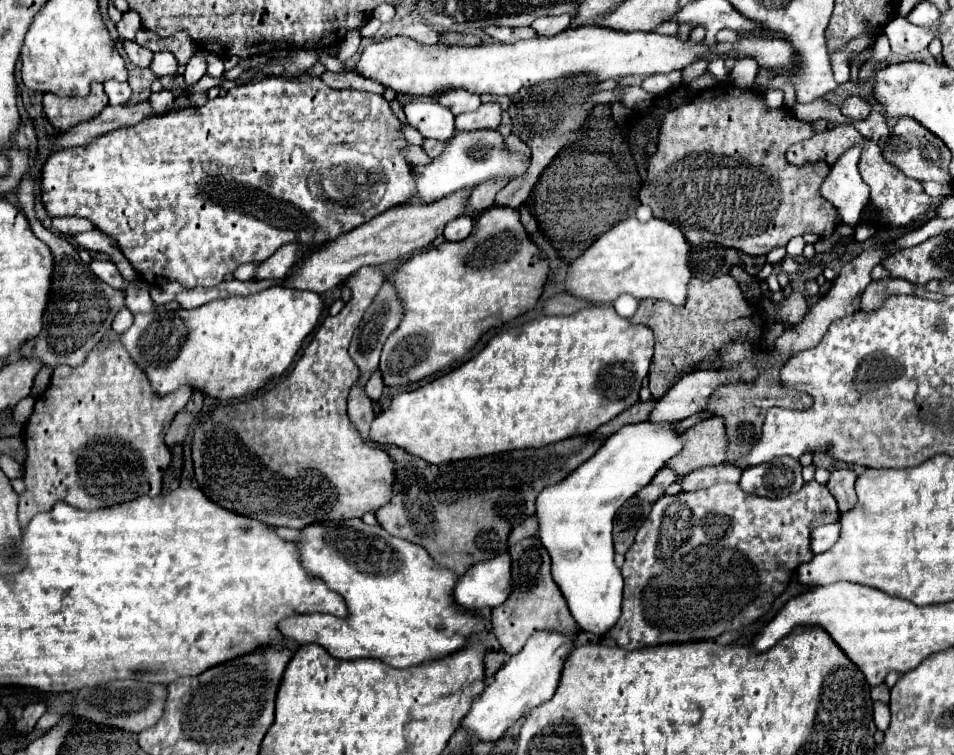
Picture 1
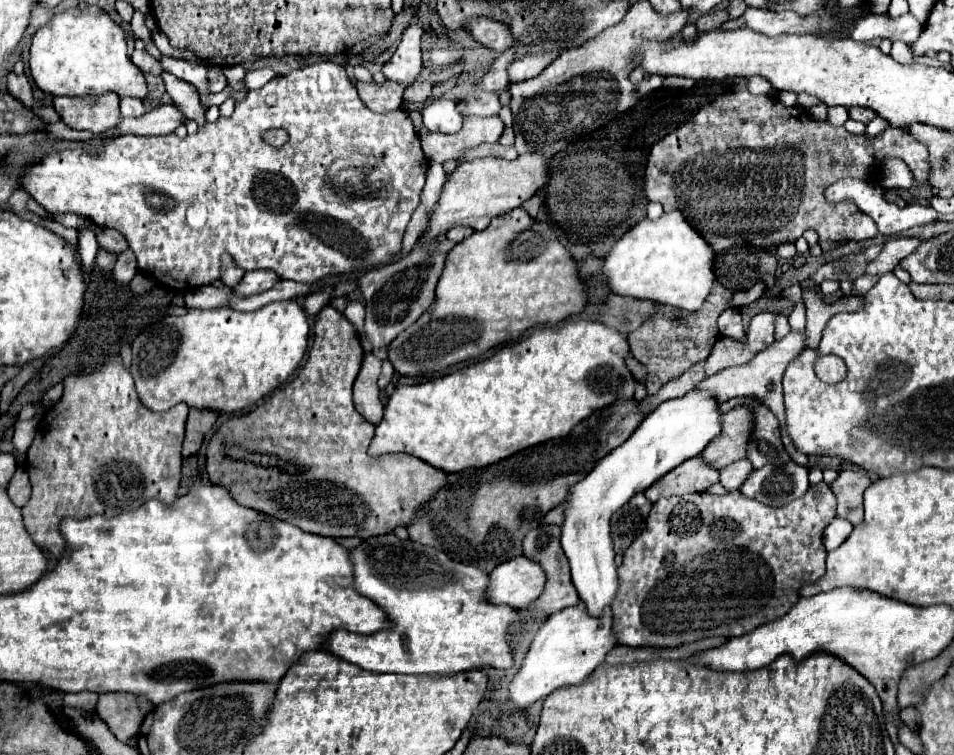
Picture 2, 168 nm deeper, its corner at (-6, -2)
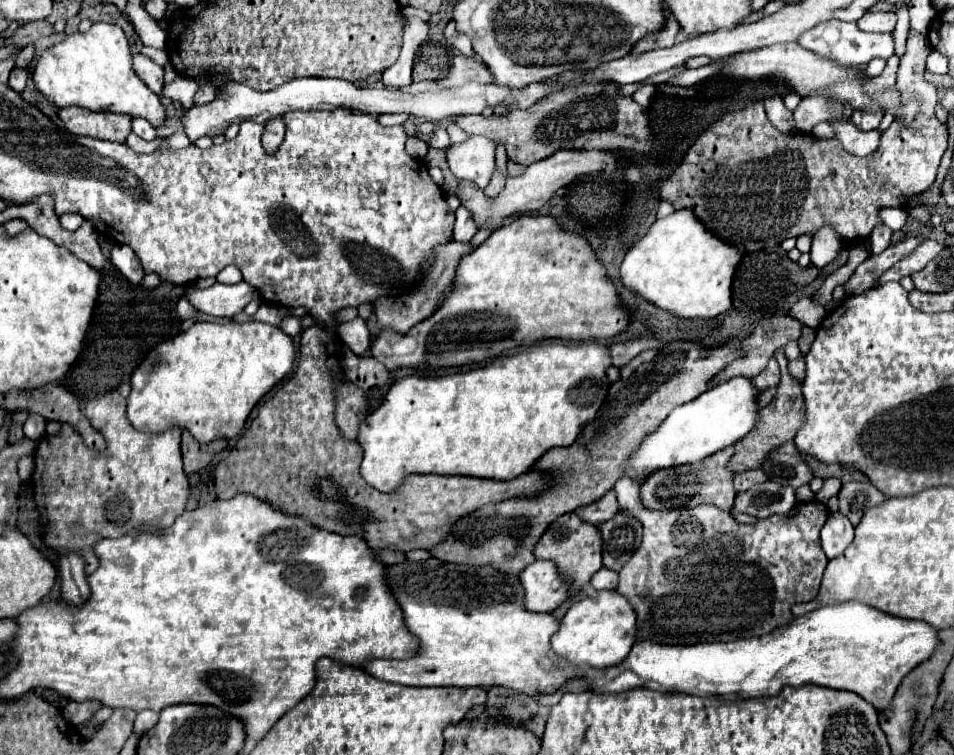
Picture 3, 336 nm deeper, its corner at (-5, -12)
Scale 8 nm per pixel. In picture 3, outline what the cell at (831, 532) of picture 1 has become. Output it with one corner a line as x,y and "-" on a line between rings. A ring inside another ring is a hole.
831,512
821,528
821,544
827,558
839,556
853,540
853,524
841,512

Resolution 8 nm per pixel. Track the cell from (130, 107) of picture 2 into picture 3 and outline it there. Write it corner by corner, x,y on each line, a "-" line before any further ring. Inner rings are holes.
133,118
133,132
143,140
155,140
157,138
155,128
143,118

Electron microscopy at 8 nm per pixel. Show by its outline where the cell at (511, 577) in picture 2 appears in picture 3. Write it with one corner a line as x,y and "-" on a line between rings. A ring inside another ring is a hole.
535,560
519,574
519,580
525,588
525,608
531,612
553,612
569,596
565,576
551,560

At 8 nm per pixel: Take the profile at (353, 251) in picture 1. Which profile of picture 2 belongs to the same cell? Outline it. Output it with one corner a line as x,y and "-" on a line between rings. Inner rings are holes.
522,154
512,162
500,158
478,158
458,164
458,168
448,176
434,210
428,214
428,222
420,232
420,238
434,240
454,226
484,230
494,216
518,208
538,188
542,188
546,182
546,170
548,160
540,154

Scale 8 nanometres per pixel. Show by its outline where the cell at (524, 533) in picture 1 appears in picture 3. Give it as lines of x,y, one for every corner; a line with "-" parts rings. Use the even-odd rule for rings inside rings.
607,492
601,500
589,504
589,506
583,506
579,510
575,510
577,516
581,516
583,520
591,522
591,524
601,524
605,520
611,520
617,512
619,512
619,504
617,504
617,496
615,492

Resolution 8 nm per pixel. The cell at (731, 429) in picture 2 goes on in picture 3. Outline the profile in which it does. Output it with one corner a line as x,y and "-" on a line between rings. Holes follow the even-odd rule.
777,350
775,354
779,366
781,366
781,384
777,386
777,394
773,398
773,402
761,410
759,416
759,424
753,432
749,432
745,438
741,438
735,444
735,454
729,462
729,470
733,472
745,472
745,470
755,470
761,468
761,464
765,462
765,456
769,456
771,450
783,446
785,442
791,442
797,434
797,430
801,428
801,424
805,422
805,402
801,396
801,386
799,382
787,372
787,358
783,350

